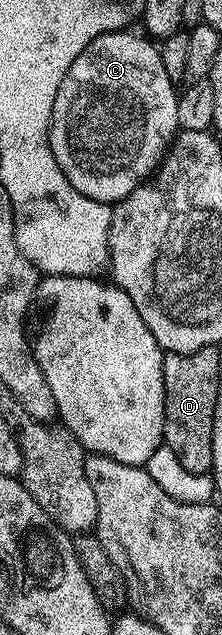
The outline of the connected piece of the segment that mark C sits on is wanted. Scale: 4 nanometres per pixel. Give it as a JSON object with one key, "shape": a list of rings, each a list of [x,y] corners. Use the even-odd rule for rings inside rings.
{"shape":[[[118,31],[99,35],[67,67],[55,107],[51,111],[49,142],[55,163],[67,175],[67,183],[87,199],[112,206],[123,200],[135,187],[149,180],[165,158],[173,138],[177,136],[177,94],[175,82],[163,71],[161,50],[140,32]]]}

